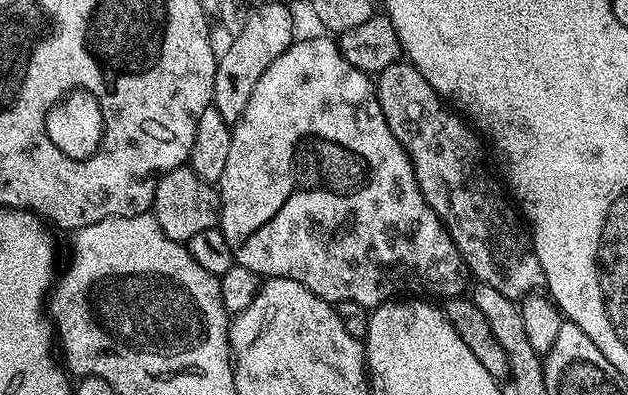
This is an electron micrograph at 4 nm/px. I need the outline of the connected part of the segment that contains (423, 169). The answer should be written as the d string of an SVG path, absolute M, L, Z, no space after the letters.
M408 62L392 64L380 72L375 80L375 100L376 96L381 103L380 115L384 116L397 141L409 153L423 198L432 206L449 232L450 238L453 239L453 244L461 251L466 269L472 275L474 272L480 283L494 287L500 294L514 302L536 293L540 289L537 287L545 284L545 275L541 273L539 258L533 253L530 237L526 235L523 228L521 233L521 228L517 225L508 202L505 201L506 193L498 177L496 175L493 177L489 173L489 168L481 157L482 141L478 133L452 107L447 106L446 101L438 96L437 91L431 86L431 82L427 82L427 78L419 74L416 66Z

